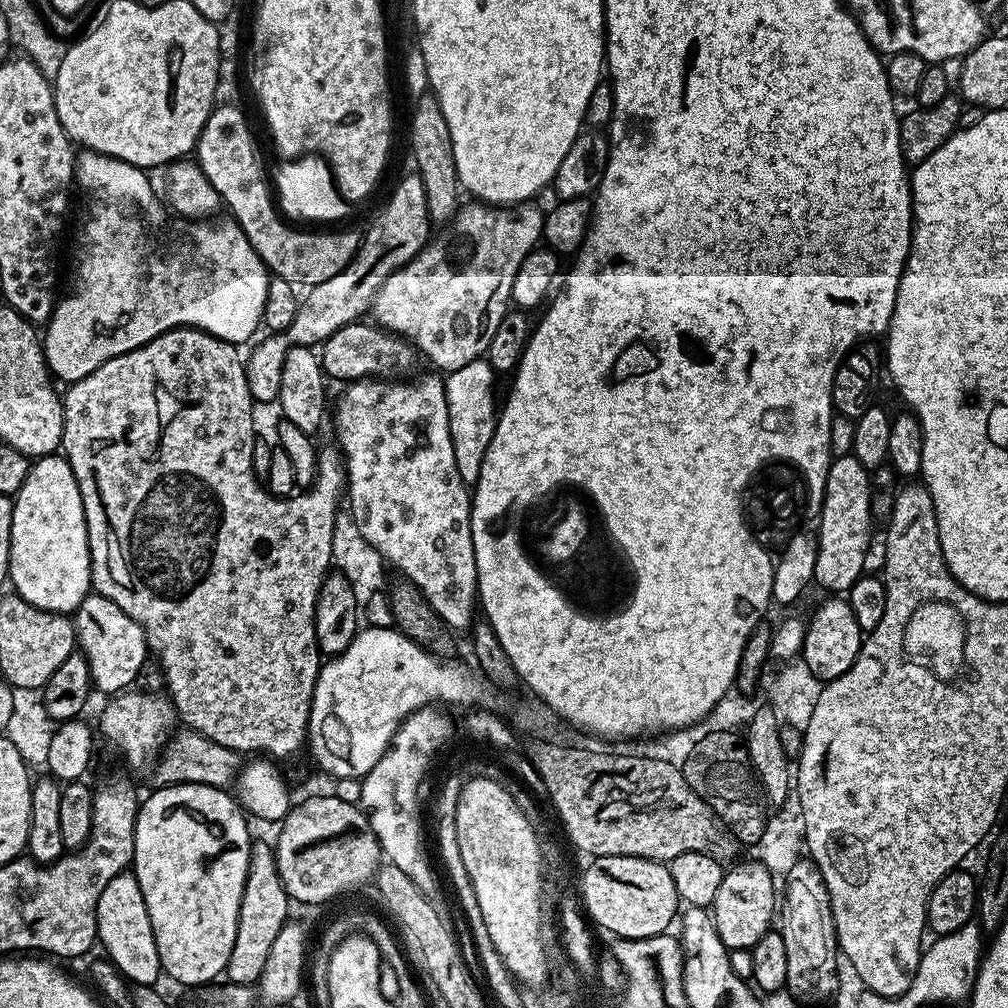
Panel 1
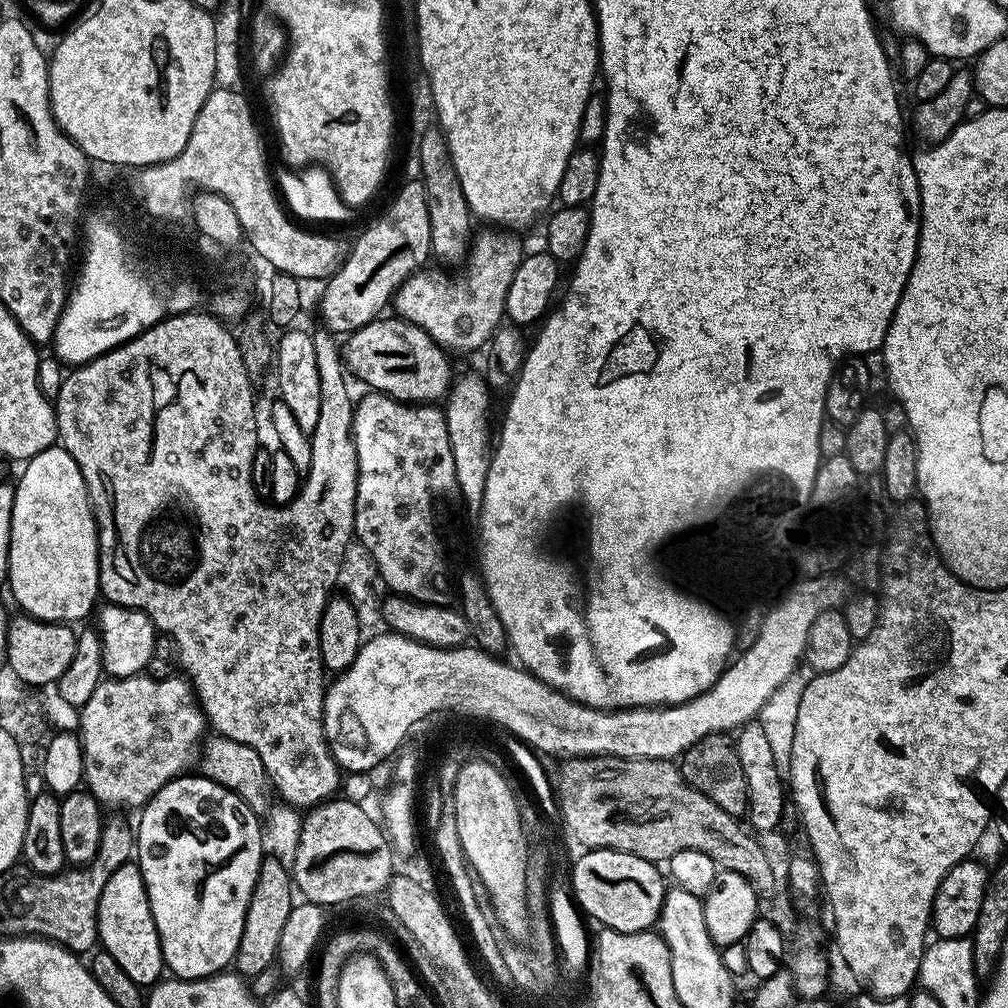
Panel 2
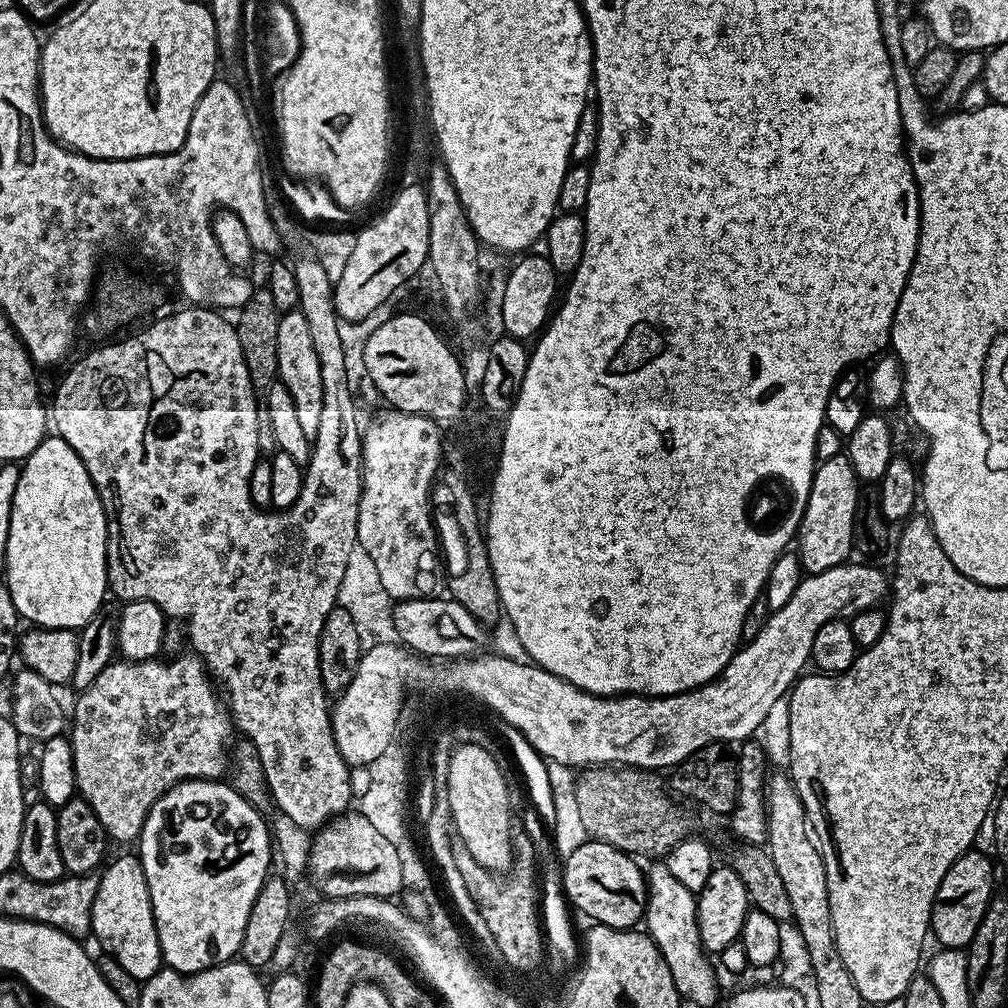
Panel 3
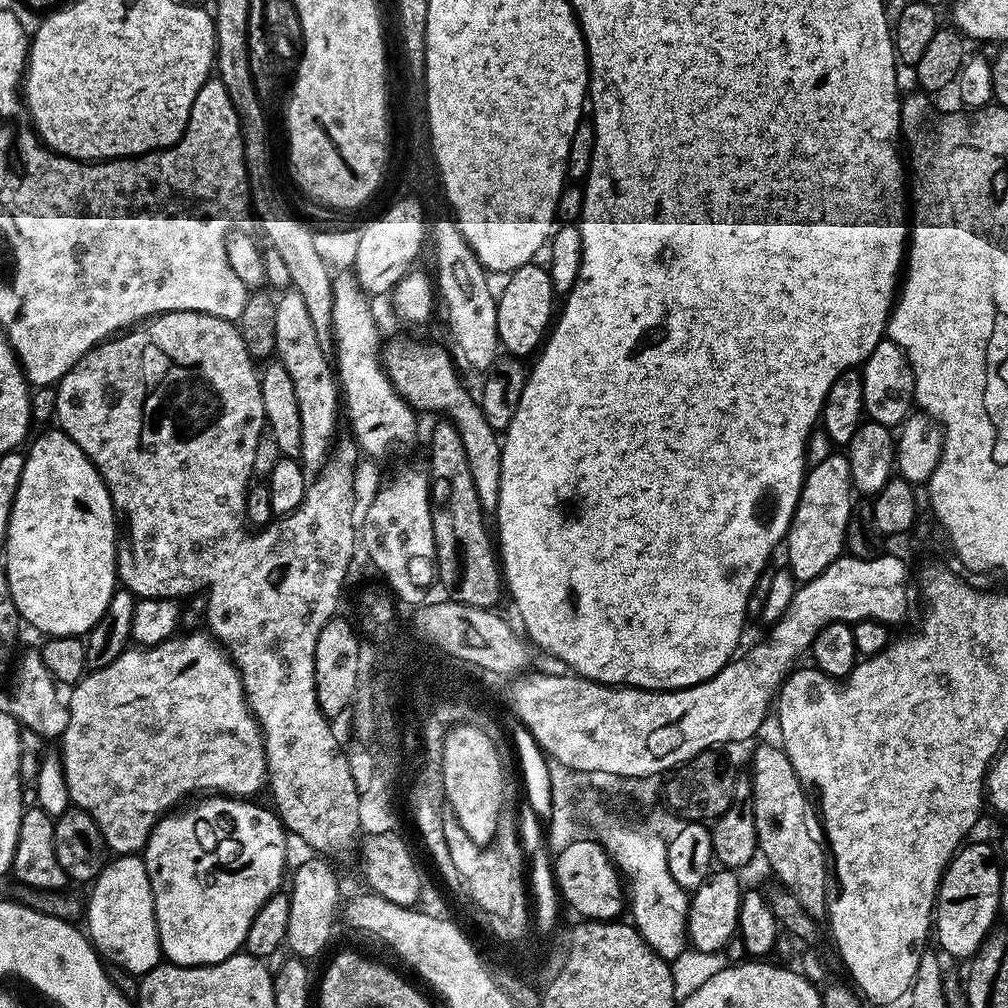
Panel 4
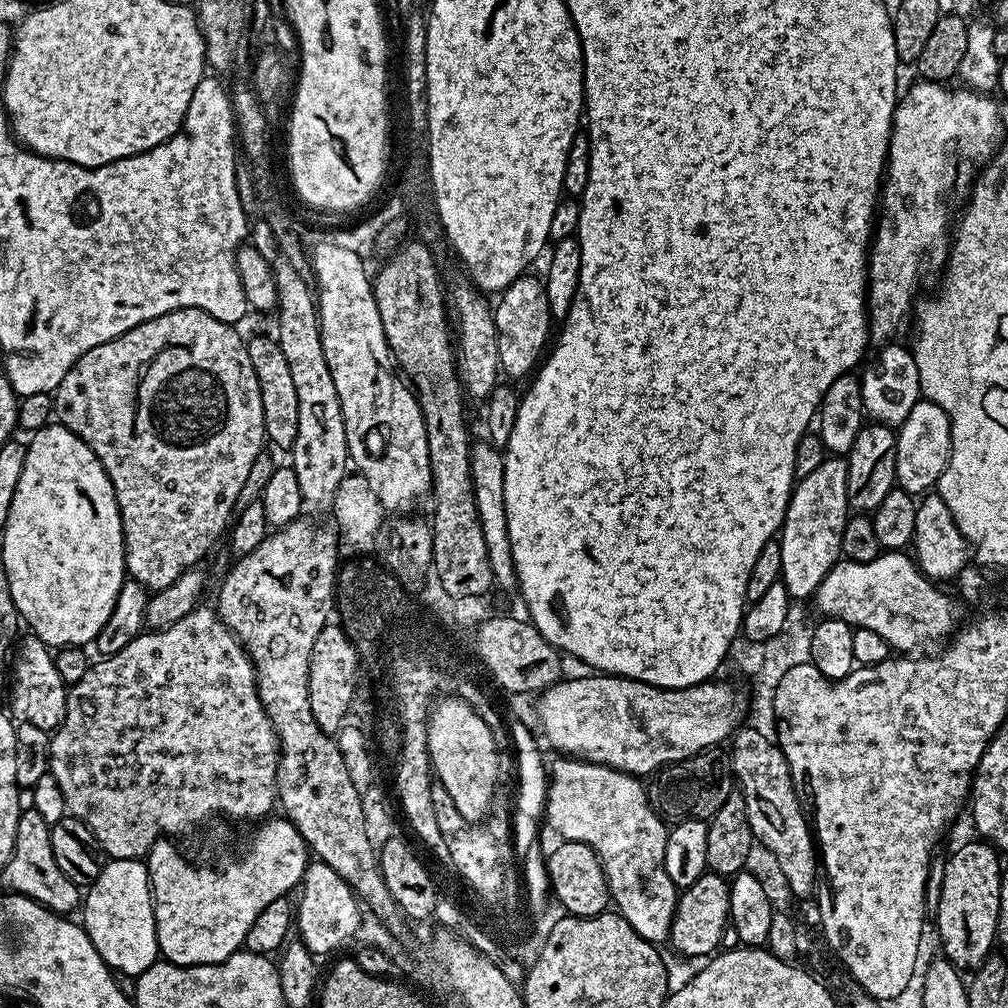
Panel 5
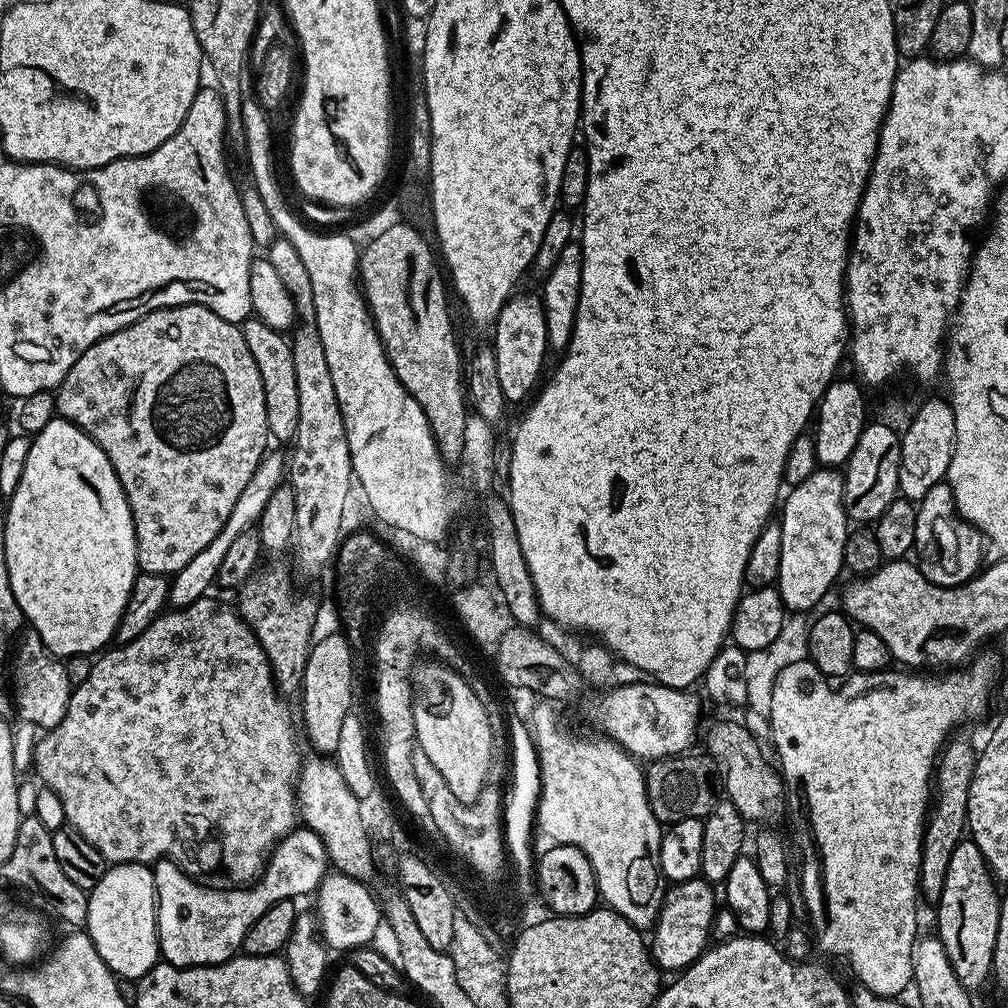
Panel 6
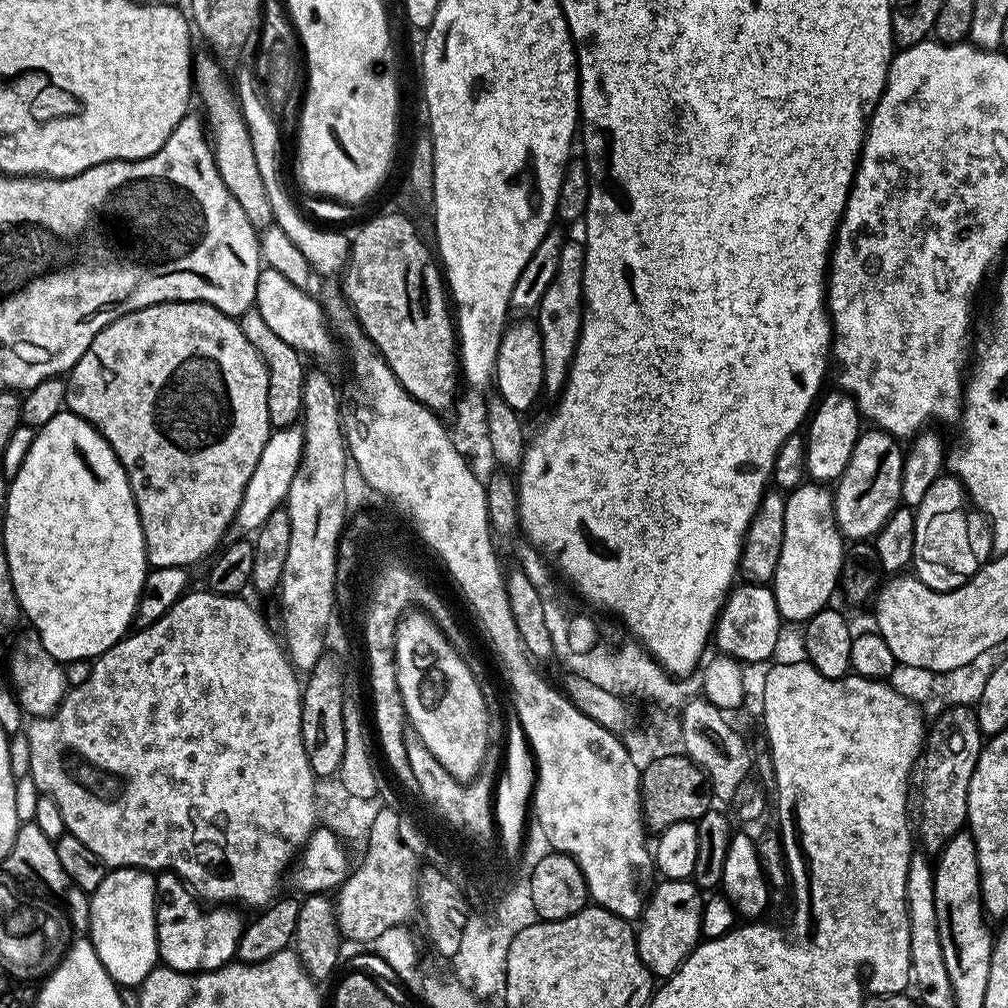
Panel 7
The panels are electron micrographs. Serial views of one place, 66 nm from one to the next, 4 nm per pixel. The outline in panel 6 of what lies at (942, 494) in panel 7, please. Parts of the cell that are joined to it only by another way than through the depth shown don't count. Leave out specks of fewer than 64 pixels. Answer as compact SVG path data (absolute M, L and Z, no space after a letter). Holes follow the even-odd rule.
M946 482L932 486L917 503L915 520L916 565L924 577L936 585L960 587L981 569L984 537L956 511L953 492Z

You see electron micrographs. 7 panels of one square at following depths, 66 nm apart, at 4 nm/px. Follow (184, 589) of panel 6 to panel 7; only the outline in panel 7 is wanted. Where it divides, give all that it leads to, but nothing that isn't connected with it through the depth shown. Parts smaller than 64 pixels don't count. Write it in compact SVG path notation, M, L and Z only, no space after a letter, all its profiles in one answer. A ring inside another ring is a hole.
M300 426L275 429L268 437L266 446L262 446L262 458L258 458L258 466L254 466L250 482L246 482L242 502L228 527L226 536L229 541L251 537L260 529L262 522L266 522L266 518L270 518L270 514L287 501L290 482L294 482L294 474L300 465L303 445L304 429Z

